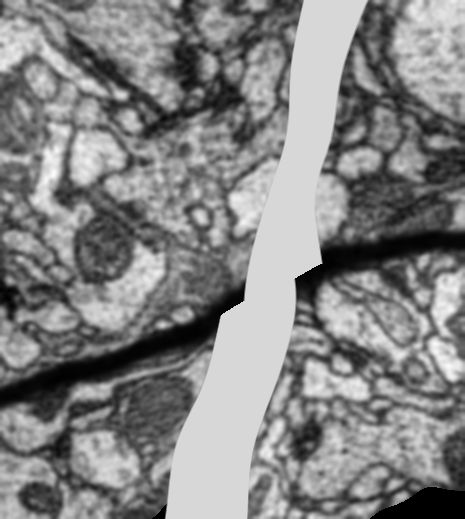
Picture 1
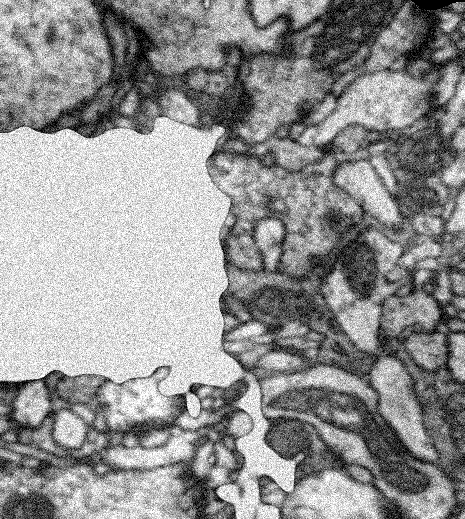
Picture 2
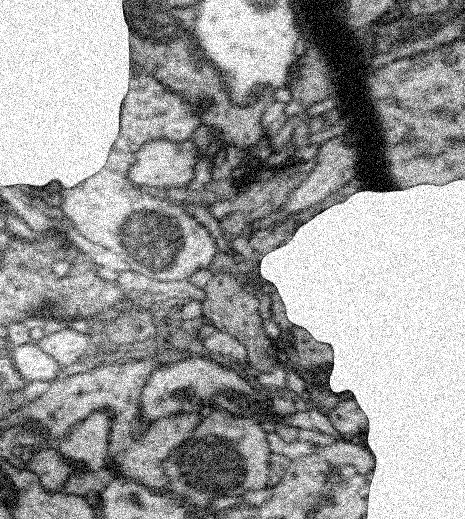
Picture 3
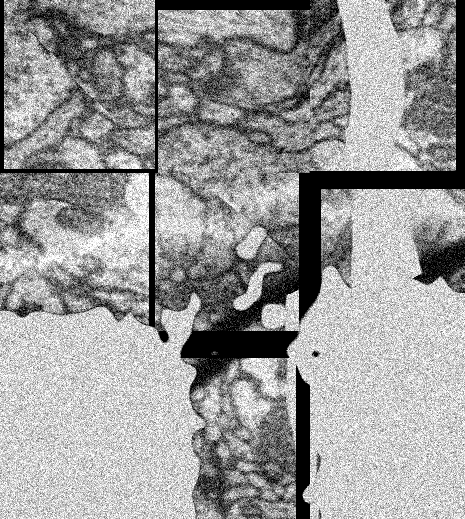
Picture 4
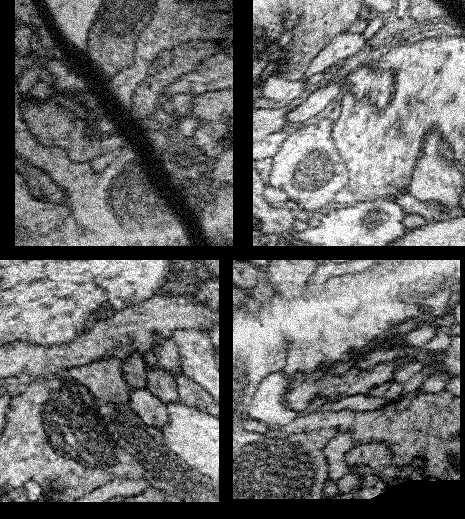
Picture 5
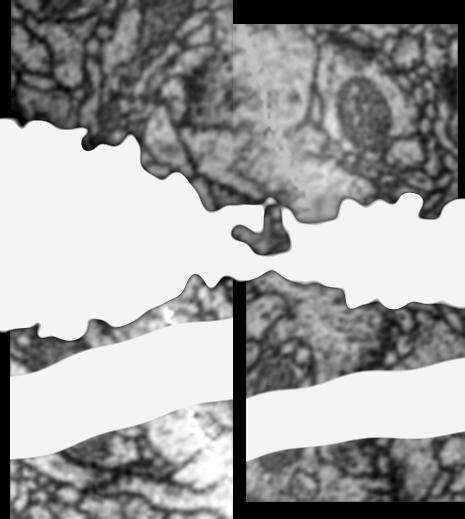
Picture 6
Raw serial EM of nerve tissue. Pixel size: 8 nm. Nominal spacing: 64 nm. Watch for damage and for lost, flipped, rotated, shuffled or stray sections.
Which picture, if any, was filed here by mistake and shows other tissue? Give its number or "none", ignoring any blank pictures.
6

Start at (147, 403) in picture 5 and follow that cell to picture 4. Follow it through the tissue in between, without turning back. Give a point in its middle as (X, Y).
(124, 163)

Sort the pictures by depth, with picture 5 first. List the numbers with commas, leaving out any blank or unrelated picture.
5, 3, 1, 2, 4

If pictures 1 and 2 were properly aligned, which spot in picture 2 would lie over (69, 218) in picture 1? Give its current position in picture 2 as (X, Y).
(382, 229)

